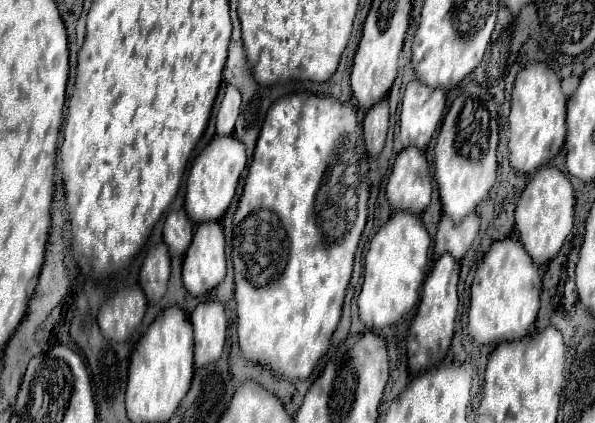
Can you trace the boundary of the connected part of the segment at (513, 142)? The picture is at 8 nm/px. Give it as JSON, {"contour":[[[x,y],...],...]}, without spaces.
{"contour":[[[531,62],[517,74],[509,114],[509,130],[511,130],[509,160],[517,172],[521,174],[535,172],[537,168],[545,166],[553,156],[557,156],[567,136],[565,102],[567,98],[561,92],[559,76],[553,70],[549,70],[543,62]]]}

